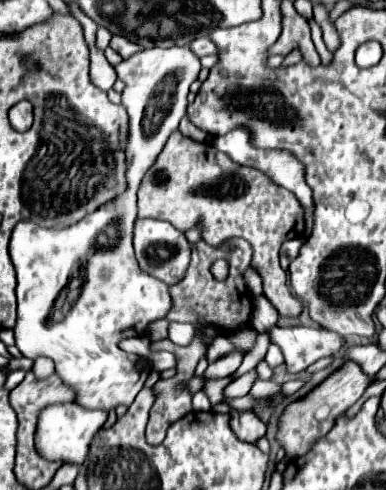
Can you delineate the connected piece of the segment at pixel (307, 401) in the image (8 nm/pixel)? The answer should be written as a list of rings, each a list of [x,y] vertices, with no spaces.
[[[346,361],[336,373],[332,373],[328,379],[324,379],[308,397],[290,403],[280,417],[280,431],[278,431],[278,441],[286,449],[288,457],[300,457],[312,449],[312,445],[324,437],[336,423],[336,419],[352,407],[368,387],[370,377],[360,369],[358,363]]]

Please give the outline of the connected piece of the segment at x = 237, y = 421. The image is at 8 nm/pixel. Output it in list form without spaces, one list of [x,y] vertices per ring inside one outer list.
[[[232,409],[230,425],[240,441],[252,445],[256,445],[256,441],[266,435],[266,425],[256,417],[256,413],[238,413],[236,409]]]

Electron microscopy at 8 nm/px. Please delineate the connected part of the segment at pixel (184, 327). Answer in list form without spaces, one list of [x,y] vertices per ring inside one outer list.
[[[170,323],[170,335],[168,339],[176,345],[190,345],[194,339],[196,327],[190,323]]]

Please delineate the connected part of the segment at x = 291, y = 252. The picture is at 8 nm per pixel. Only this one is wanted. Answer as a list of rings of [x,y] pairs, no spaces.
[[[290,239],[290,241],[286,241],[282,245],[282,249],[280,249],[280,265],[282,265],[284,271],[288,271],[288,265],[298,255],[300,247],[302,247],[302,239]]]

